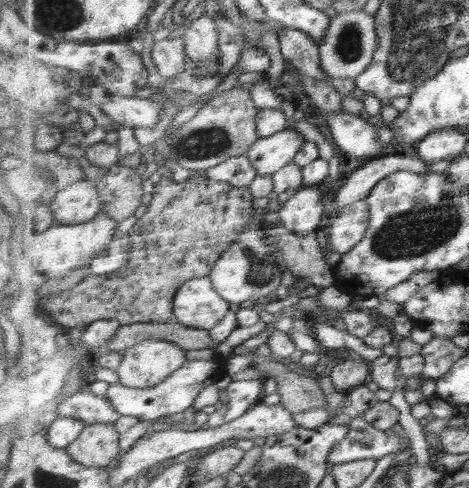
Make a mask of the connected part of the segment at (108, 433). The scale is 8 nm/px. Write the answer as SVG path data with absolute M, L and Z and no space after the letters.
M116 424L88 425L67 452L80 464L106 468L113 460L120 458L120 436Z

